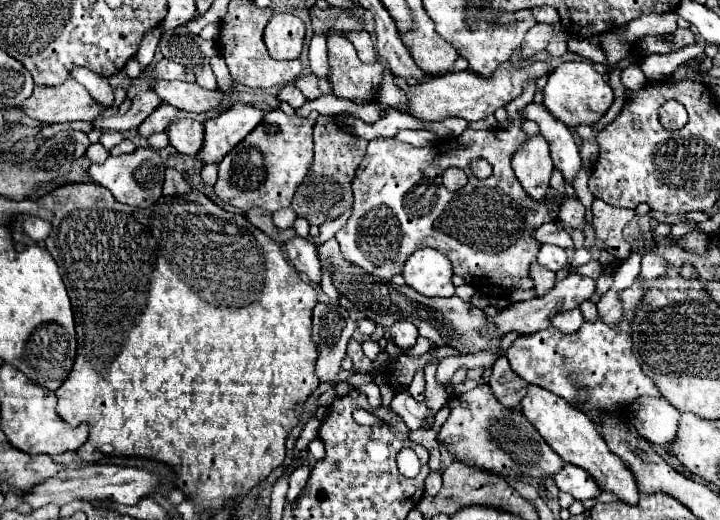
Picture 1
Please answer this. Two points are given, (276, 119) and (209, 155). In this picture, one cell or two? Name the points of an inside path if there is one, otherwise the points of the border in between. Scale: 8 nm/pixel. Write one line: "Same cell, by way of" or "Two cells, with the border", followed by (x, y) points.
Two cells, with the border (218, 164), (238, 143), (240, 143), (240, 141), (243, 141), (264, 120), (265, 113)

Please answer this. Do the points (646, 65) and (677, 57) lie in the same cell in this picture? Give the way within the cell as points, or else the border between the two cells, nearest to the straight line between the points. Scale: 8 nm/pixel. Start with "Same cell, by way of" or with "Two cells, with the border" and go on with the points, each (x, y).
Same cell, by way of (663, 65)

